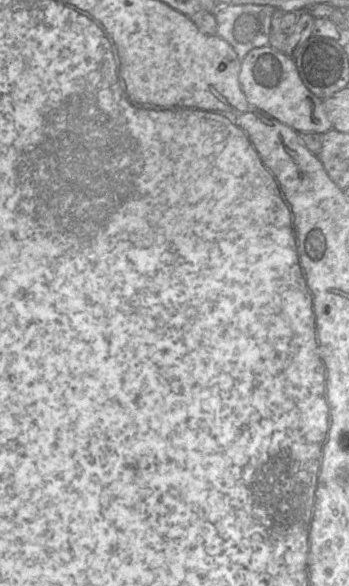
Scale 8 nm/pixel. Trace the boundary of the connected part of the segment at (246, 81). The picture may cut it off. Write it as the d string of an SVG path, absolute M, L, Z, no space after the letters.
M267 45L252 49L241 61L241 88L250 104L265 111L297 132L324 134L332 129L323 99L310 92L303 84L294 58Z

